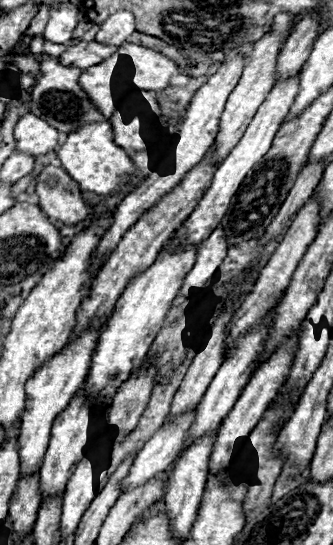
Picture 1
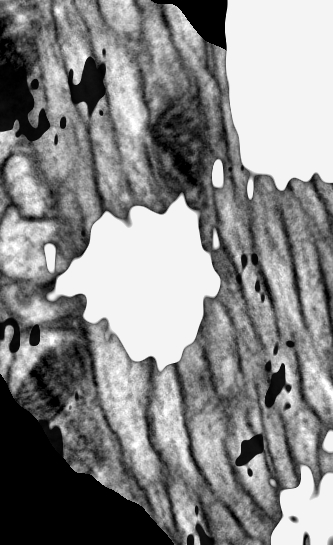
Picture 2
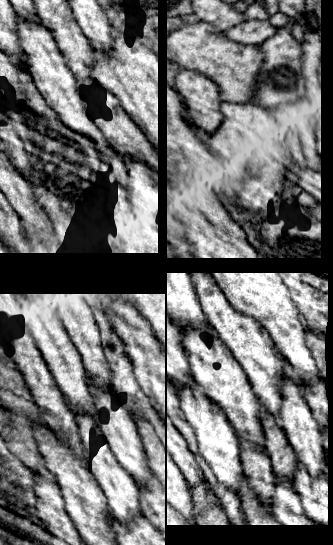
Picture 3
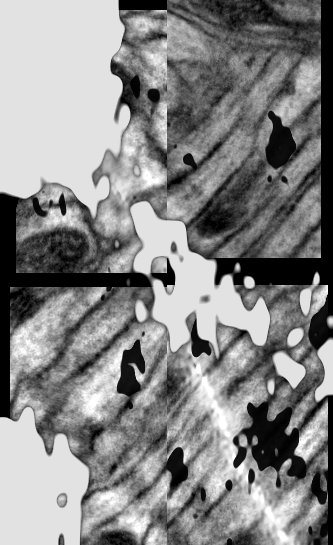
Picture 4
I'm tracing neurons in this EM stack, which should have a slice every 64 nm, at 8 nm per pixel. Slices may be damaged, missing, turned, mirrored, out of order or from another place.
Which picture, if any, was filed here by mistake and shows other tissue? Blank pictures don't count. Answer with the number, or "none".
none

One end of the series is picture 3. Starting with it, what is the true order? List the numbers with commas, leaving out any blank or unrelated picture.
3, 2, 1, 4

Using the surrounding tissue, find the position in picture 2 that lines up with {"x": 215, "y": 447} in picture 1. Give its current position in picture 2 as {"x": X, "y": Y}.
{"x": 319, "y": 361}

